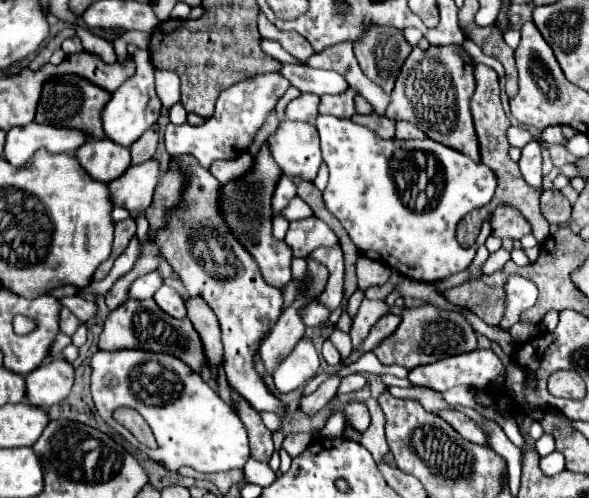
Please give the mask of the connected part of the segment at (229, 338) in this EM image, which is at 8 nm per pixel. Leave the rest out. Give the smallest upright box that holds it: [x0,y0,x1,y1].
[156,155,286,417]

